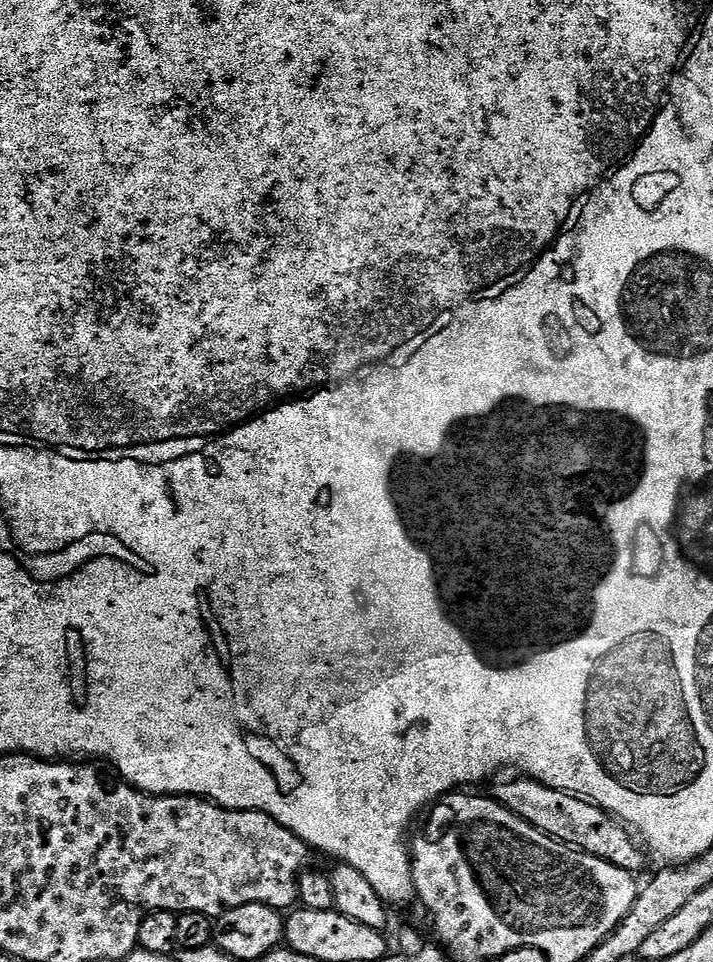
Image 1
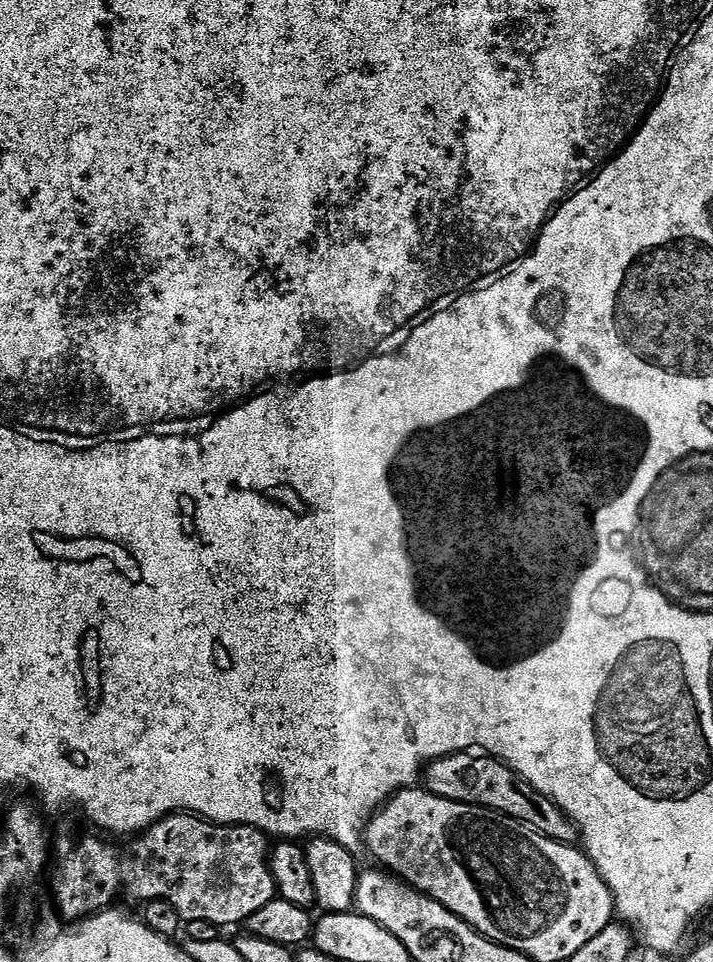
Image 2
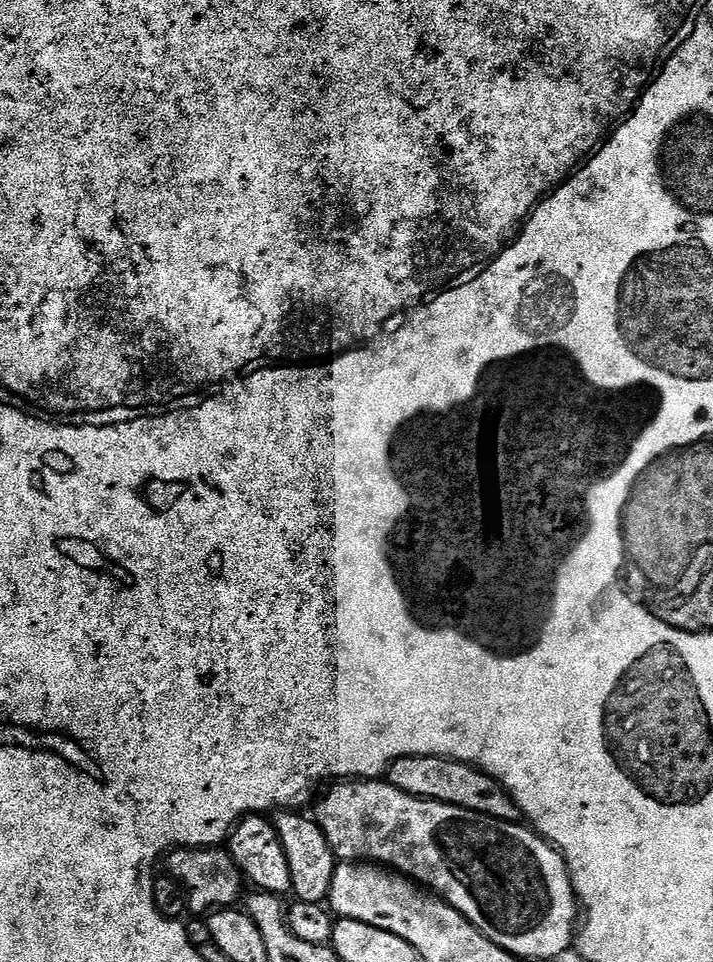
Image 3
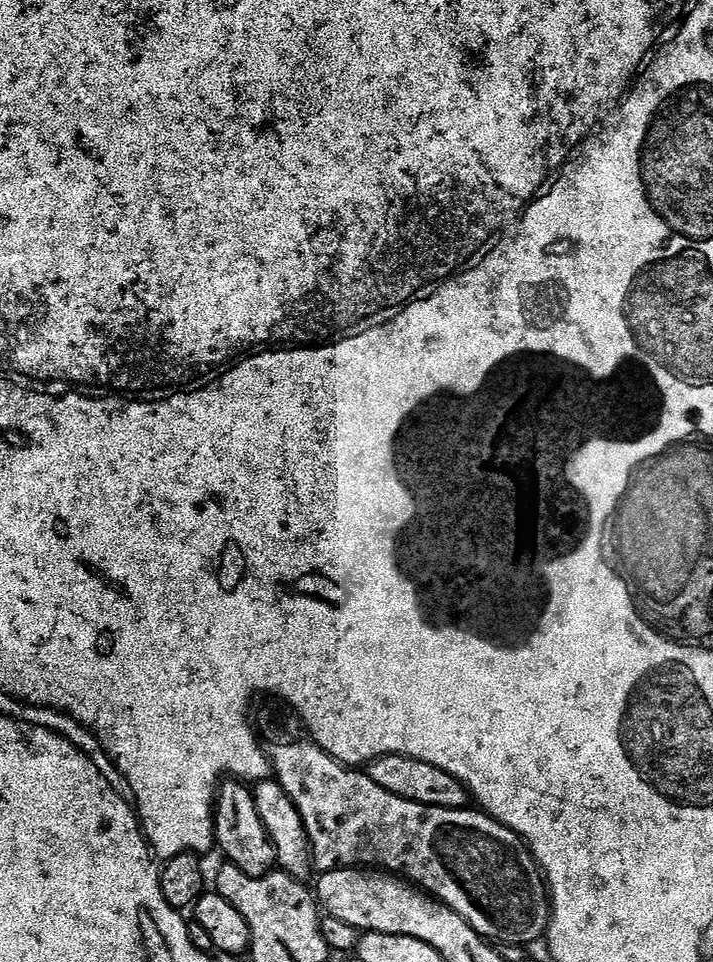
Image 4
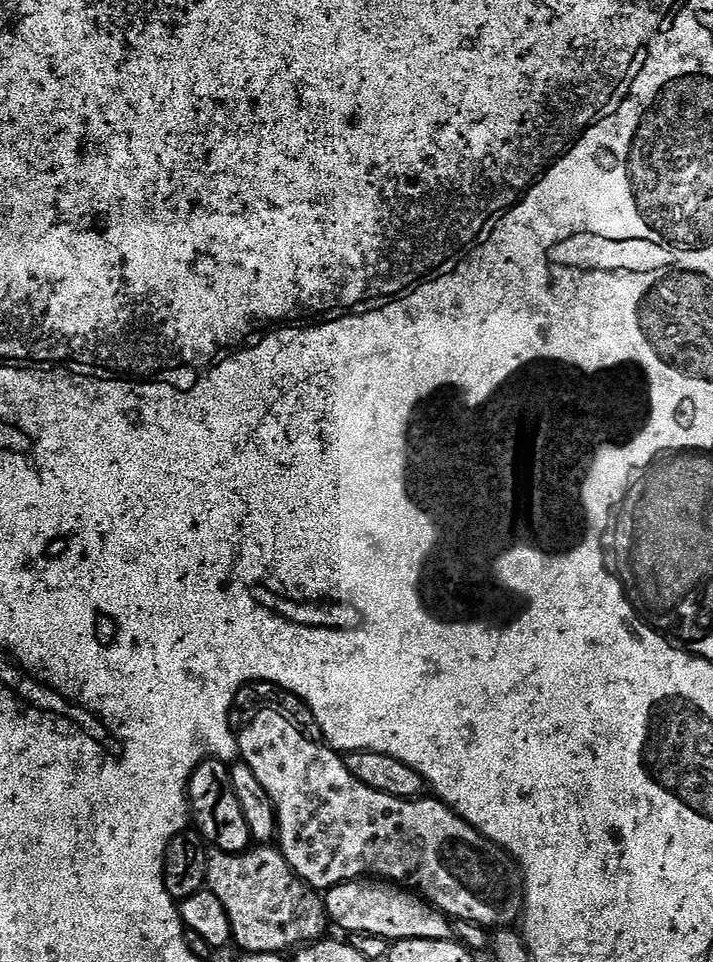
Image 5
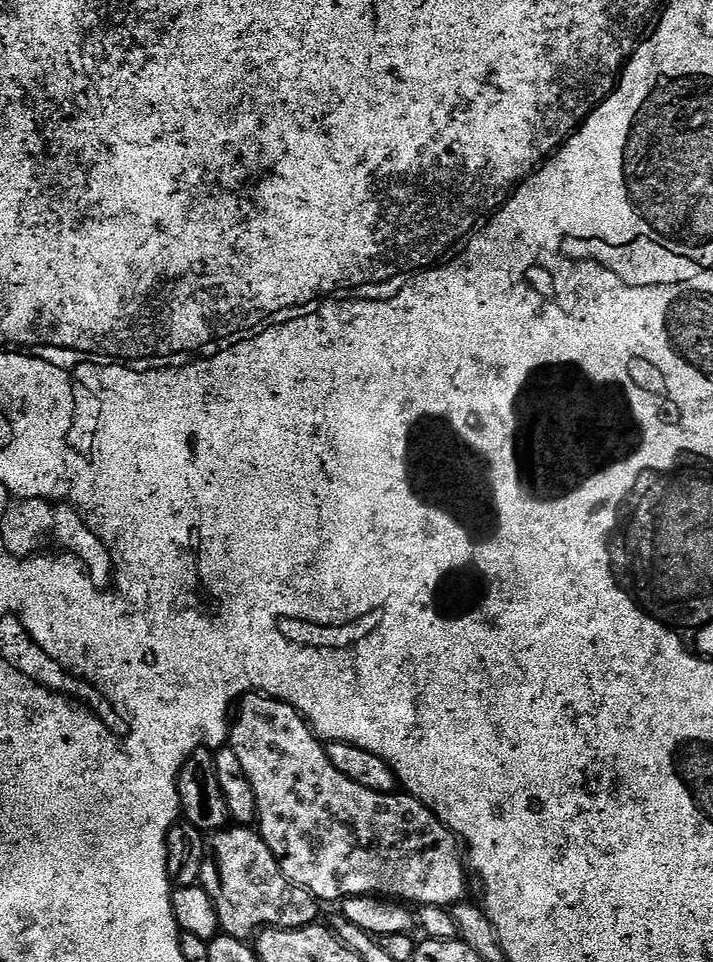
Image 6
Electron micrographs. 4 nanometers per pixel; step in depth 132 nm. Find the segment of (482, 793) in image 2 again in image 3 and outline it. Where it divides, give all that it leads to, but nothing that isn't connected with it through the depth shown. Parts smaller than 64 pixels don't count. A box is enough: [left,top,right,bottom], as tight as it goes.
[386,756,522,822]

